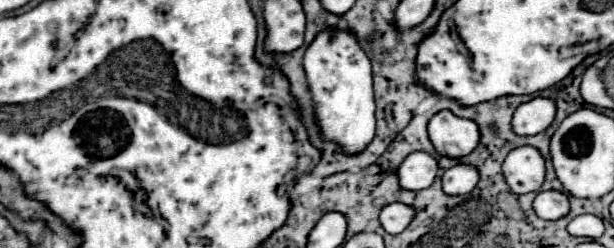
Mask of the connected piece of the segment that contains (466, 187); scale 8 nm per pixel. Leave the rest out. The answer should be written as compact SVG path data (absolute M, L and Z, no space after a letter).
M457 163L455 167L443 173L441 181L443 181L443 191L447 195L465 195L465 193L471 193L479 183L479 173L473 165Z

